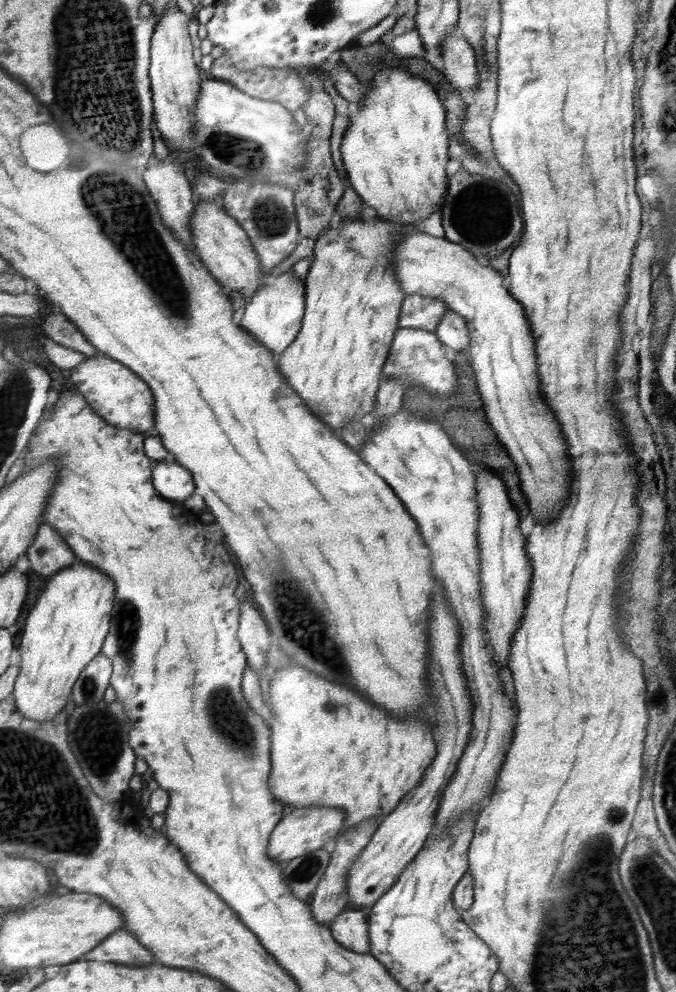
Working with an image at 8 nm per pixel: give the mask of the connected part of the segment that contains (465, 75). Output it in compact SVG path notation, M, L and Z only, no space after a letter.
M452 29L440 43L444 71L448 81L458 89L462 97L472 96L478 87L474 49L461 30Z

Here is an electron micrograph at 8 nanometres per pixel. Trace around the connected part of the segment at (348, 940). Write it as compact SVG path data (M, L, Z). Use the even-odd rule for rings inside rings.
M348 907L338 914L329 926L336 942L357 953L368 953L370 940L367 928L367 910Z

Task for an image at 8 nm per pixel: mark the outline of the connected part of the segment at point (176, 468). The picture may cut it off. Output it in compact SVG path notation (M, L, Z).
M171 458L153 463L152 484L159 494L174 501L184 501L194 492L190 470Z

